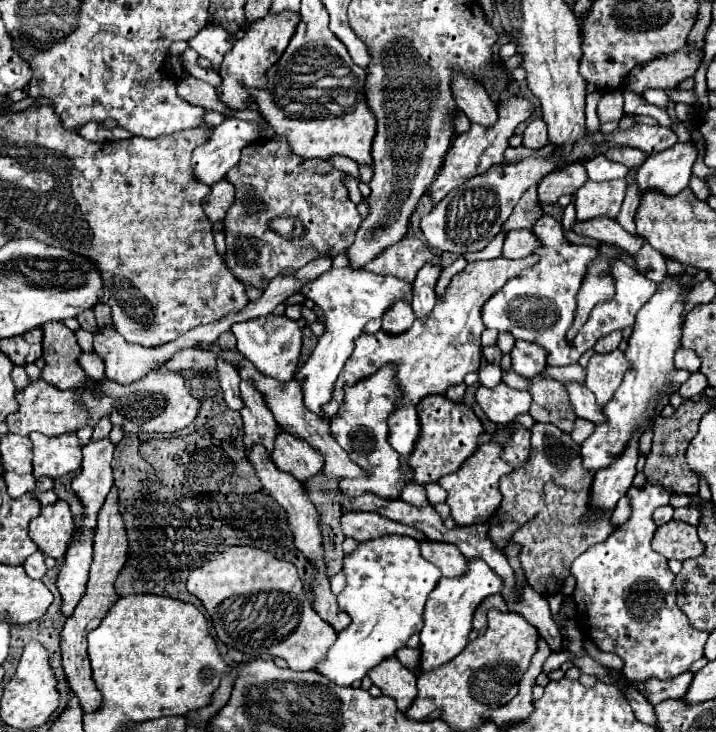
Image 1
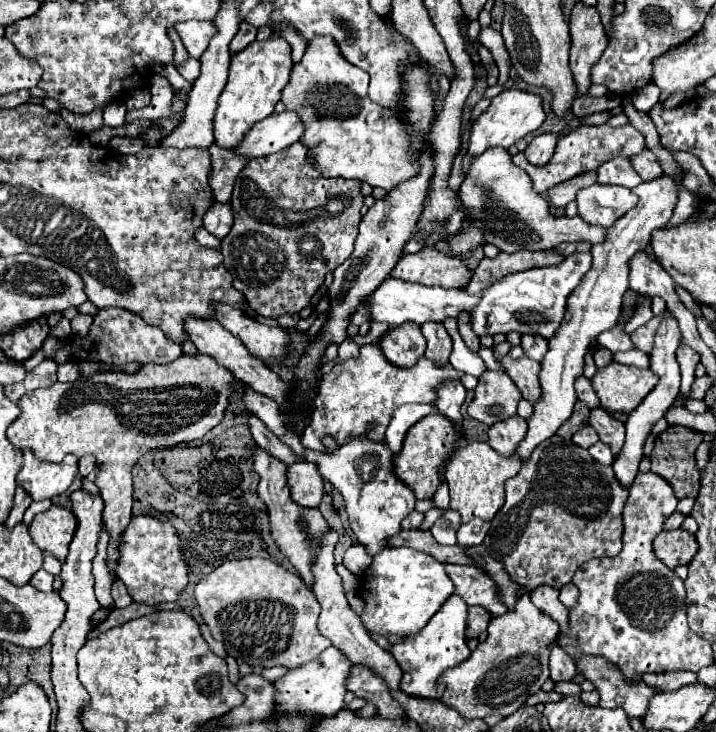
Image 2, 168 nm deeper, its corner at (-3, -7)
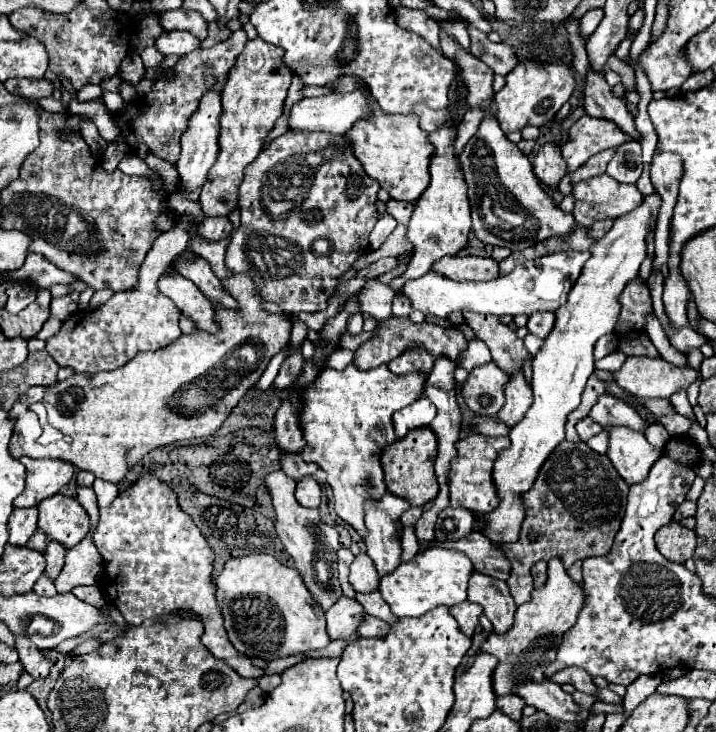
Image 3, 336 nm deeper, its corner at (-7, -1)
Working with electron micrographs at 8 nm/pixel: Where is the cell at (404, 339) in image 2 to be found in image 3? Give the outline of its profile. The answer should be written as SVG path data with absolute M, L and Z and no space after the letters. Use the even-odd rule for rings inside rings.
M410 349L408 353L402 353L394 361L390 361L388 369L398 375L422 373L424 377L428 377L432 365L434 365L434 357L430 353L426 353L424 349Z

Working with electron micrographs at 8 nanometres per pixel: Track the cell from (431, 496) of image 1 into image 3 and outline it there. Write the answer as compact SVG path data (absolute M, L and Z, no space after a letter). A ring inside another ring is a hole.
M406 527L404 529L404 537L402 537L402 555L400 555L400 559L402 561L410 561L410 557L416 555L416 553L418 553L418 543L416 543L414 529Z

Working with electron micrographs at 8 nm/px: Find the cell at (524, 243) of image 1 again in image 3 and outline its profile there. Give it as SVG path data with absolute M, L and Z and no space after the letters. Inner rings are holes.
M604 219L604 221L598 221L598 223L594 223L594 227L590 227L590 237L594 237L594 239L600 239L610 227L612 227L612 223L614 223L614 219Z

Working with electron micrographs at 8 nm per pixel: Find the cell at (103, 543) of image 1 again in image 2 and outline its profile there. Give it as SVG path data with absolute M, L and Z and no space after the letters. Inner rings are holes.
M196 353L196 355L180 355L176 361L168 365L144 365L138 373L96 373L92 377L84 377L84 401L80 405L70 405L68 403L68 393L72 391L72 383L54 383L52 387L32 391L24 395L18 405L22 409L20 417L8 427L8 439L14 447L18 449L32 449L36 457L44 461L58 463L62 461L68 453L76 457L84 455L96 455L96 463L100 465L100 473L96 477L96 485L100 487L100 495L104 499L104 525L110 535L108 543L108 557L106 565L108 571L114 579L116 577L116 565L120 557L120 541L122 541L122 531L128 527L132 519L132 465L148 451L154 447L174 447L184 441L194 441L204 437L212 427L216 427L222 421L224 409L228 405L228 395L230 395L230 381L234 377L230 375L228 369L220 367L214 359L208 355Z

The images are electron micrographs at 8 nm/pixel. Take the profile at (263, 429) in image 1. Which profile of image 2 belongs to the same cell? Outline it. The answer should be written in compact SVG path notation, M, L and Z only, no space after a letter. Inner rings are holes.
M256 447L252 453L252 469L260 475L258 483L258 495L266 503L266 511L270 515L270 529L272 529L272 539L280 547L280 551L290 559L290 563L300 571L300 577L312 585L314 577L310 571L310 561L312 561L312 551L316 547L316 539L322 531L326 531L328 523L322 519L318 509L304 509L298 507L290 499L290 491L286 485L286 463L278 463L268 451L262 451L262 447Z

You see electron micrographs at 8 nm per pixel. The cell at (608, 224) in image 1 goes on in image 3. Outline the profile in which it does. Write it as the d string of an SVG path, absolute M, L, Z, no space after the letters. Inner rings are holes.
M440 29L440 51L452 63L458 61L458 69L462 69L462 77L466 77L466 89L468 89L466 105L480 107L484 111L484 119L478 127L478 133L466 143L462 155L460 155L464 179L468 185L468 199L470 199L470 207L472 207L474 235L482 243L488 243L488 245L508 247L510 251L524 251L530 245L536 245L548 237L554 237L554 235L564 237L566 233L572 233L574 223L576 223L572 213L564 213L558 209L558 205L552 201L552 197L540 187L528 157L512 141L508 141L508 137L498 127L498 119L494 119L494 91L492 91L494 73L490 73L490 67L486 63L478 61L472 53L466 53L466 49L458 49L458 45L454 45L454 41L450 41L450 37L446 37L446 33L442 33L442 29Z

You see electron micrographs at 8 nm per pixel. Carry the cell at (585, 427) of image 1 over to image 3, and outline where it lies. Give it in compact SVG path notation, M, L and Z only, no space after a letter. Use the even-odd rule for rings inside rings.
M584 417L582 421L576 423L576 431L578 431L578 435L580 435L582 441L588 441L590 437L598 435L602 431L602 427L596 421L592 421L590 417Z

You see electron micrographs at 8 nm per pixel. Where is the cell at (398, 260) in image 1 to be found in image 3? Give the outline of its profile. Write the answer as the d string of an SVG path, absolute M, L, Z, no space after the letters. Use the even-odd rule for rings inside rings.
M442 257L432 269L454 281L492 281L500 275L498 263L484 257Z

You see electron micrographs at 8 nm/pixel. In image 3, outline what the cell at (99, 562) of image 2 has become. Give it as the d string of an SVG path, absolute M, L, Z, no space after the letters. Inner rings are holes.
M100 479L94 481L94 491L96 491L96 497L98 497L98 507L108 507L114 501L114 497L118 495L116 485L100 481Z

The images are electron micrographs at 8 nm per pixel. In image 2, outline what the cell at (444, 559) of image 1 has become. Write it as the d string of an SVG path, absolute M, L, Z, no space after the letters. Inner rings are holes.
M446 563L446 573L454 583L454 593L460 595L468 605L480 605L488 609L494 617L506 613L508 609L496 597L494 581L476 565L454 565Z

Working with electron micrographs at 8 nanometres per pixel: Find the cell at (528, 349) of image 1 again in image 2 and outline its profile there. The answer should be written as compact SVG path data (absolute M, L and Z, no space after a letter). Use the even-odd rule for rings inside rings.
M522 335L522 349L524 349L524 355L534 359L534 361L542 361L546 351L548 351L548 341L538 337L538 335Z

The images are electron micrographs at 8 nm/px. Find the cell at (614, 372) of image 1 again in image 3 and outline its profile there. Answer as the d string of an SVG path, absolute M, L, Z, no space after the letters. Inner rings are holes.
M628 357L620 371L614 373L616 383L638 397L658 397L670 399L672 393L680 389L688 389L690 383L700 379L700 371L692 369L690 365L678 367L660 357Z

